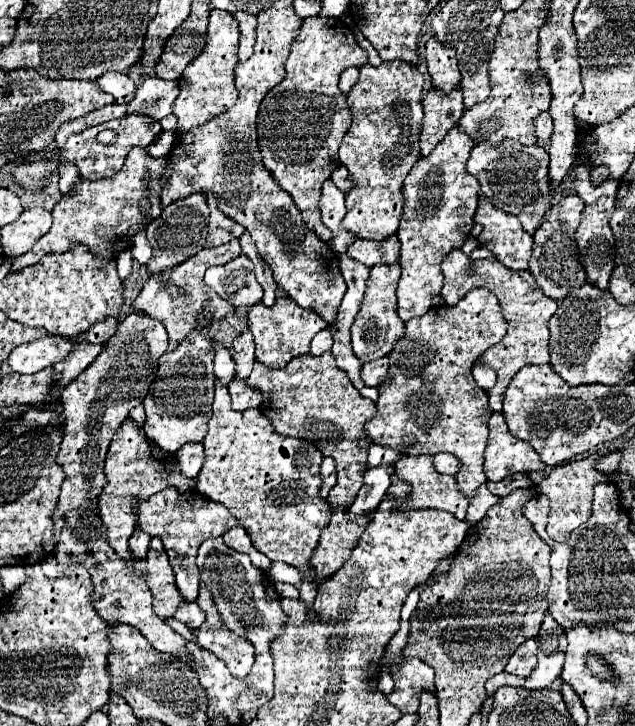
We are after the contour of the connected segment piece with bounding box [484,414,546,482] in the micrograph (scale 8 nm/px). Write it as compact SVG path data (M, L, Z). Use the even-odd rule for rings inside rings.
M492 414L490 436L484 452L484 474L490 482L500 482L508 474L544 470L546 464L538 458L530 444L514 438L502 414Z

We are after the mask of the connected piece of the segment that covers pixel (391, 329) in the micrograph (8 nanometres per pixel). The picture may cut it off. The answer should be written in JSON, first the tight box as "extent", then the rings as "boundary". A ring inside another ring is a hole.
{"extent":[352,264,404,362],"boundary":[[[378,264],[376,268],[370,268],[370,276],[366,282],[366,292],[362,298],[362,306],[356,314],[354,326],[352,326],[352,346],[354,354],[362,362],[372,362],[382,356],[386,356],[396,340],[402,336],[404,322],[396,314],[396,284],[400,278],[400,264]]]}

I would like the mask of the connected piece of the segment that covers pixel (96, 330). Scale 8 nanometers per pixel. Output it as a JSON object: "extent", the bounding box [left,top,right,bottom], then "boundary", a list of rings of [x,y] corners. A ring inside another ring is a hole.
{"extent":[76,320,118,344],"boundary":[[[106,320],[106,322],[98,322],[94,324],[86,334],[80,334],[76,340],[90,340],[93,344],[102,344],[108,342],[110,336],[114,336],[116,332],[116,326],[118,326],[118,320]]]}

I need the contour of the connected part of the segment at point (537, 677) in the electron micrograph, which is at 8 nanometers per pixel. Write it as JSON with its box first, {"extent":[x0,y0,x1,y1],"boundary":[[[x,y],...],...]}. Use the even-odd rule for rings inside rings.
{"extent":[486,614,566,698],"boundary":[[[546,614],[542,628],[538,632],[536,642],[538,646],[538,664],[532,670],[530,676],[520,678],[512,674],[496,674],[486,682],[486,694],[488,698],[498,686],[522,686],[528,690],[542,690],[550,688],[550,684],[560,676],[562,664],[564,664],[564,652],[566,652],[566,636],[564,628],[554,622],[550,614]]]}

